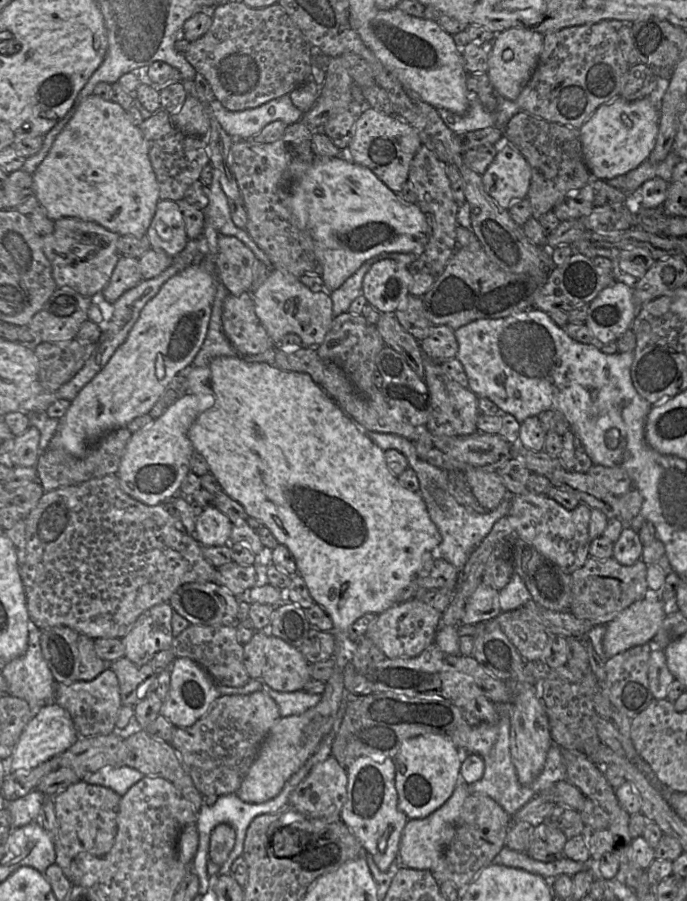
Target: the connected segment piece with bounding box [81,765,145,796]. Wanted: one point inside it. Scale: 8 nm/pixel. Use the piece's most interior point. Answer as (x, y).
(120, 779)

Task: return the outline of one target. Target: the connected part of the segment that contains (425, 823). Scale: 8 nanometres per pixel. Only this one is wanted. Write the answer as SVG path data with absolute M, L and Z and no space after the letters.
M459 783L450 798L431 815L424 819L408 819L399 845L399 860L403 866L431 872L436 868L445 848L454 837L456 822L464 801L470 794L467 784Z

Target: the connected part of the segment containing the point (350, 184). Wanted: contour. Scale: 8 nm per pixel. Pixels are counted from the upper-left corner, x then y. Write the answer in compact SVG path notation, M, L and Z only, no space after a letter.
M315 156L315 159L309 169L300 178L291 181L288 184L288 193L291 200L291 211L298 220L298 227L308 231L313 239L315 254L323 268L322 279L324 282L324 288L328 293L339 288L347 278L360 268L365 261L380 254L391 252L405 252L418 255L423 252L424 247L429 241L431 234L431 222L420 207L417 204L402 202L398 195L388 188L387 185L385 185L370 169L354 163L348 156Z

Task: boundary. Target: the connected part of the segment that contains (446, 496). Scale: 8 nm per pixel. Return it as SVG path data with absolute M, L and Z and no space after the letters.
M365 431L365 433L383 451L395 449L405 455L409 467L417 474L419 493L426 504L431 520L441 535L441 542L437 548L436 555L461 571L472 551L487 536L495 522L508 514L512 494L506 492L506 497L495 509L485 513L476 513L460 505L451 495L449 492L448 471L433 466L421 459L410 440L396 434L372 431Z

